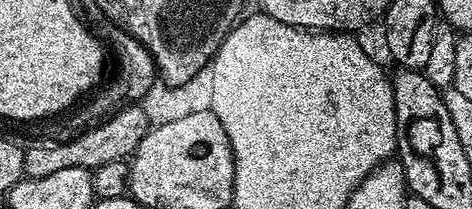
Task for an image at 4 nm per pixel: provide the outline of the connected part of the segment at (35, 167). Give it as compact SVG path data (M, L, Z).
M142 106L124 107L109 121L102 123L97 129L89 129L89 133L81 133L81 137L73 137L73 141L49 143L38 141L23 152L23 173L26 178L49 177L49 173L57 173L60 169L77 169L86 167L94 169L106 165L109 161L127 159L134 155L137 145L149 130L149 122Z

